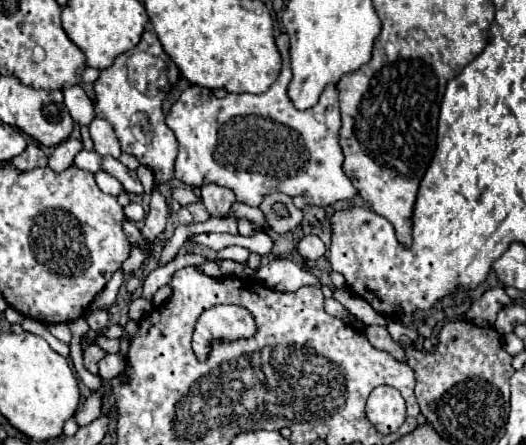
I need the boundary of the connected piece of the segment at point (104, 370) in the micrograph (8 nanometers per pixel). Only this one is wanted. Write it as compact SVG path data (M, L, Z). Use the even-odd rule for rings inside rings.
M115 353L115 355L105 355L101 361L99 361L99 377L103 381L109 381L117 375L121 375L125 369L125 359L121 353Z

